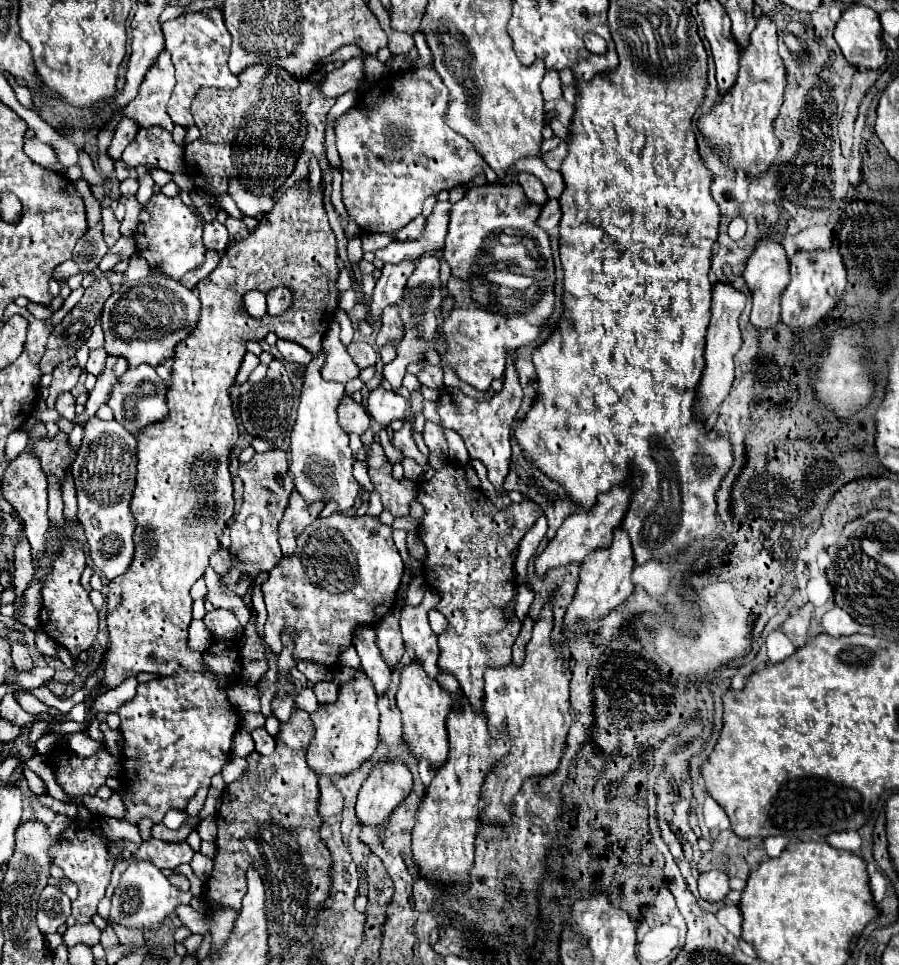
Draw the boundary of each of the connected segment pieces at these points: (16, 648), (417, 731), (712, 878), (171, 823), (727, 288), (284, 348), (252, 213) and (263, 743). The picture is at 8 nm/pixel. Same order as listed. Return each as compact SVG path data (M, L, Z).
M24 640L12 642L12 660L14 660L14 666L16 666L18 670L30 670L30 668L32 668L30 648L26 646Z
M412 662L402 668L402 682L396 694L396 704L402 712L404 724L404 742L410 748L412 758L426 760L432 770L440 768L440 764L448 756L448 732L446 732L446 718L450 714L450 696L432 680L418 662Z
M710 870L710 872L704 872L700 874L698 878L698 892L700 896L706 900L706 902L720 902L726 898L726 894L730 892L730 886L728 886L728 876L724 872L718 872L718 870Z
M171 809L165 814L162 822L167 828L175 830L184 824L186 818L188 814L185 810Z
M716 282L712 288L712 318L706 332L706 368L698 386L700 400L696 402L696 412L704 416L704 420L722 404L728 396L728 390L734 380L734 354L742 346L742 332L738 328L738 318L746 306L746 294L736 290L728 282Z
M278 340L276 342L276 348L284 356L284 360L288 360L288 362L308 364L312 360L312 354L304 346L300 346L296 342L290 342L290 340Z
M230 182L230 196L234 198L234 202L242 208L242 212L246 214L246 217L258 217L264 213L258 208L258 198L255 194L252 194L250 190L242 188L238 182Z
M264 728L254 730L254 732L252 732L252 738L254 738L254 742L256 742L256 750L258 750L260 754L272 756L272 752L276 750L276 742L274 742L274 738L272 738Z

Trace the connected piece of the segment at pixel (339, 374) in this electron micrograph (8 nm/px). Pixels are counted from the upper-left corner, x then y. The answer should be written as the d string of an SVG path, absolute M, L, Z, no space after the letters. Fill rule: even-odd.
M334 320L330 324L328 334L322 340L324 350L326 350L326 356L328 356L326 362L324 362L324 366L322 366L322 376L326 380L336 380L336 382L346 384L348 380L356 378L360 374L360 370L354 364L354 360L350 358L350 354L346 352L346 346L342 346L338 334L340 334L340 326Z

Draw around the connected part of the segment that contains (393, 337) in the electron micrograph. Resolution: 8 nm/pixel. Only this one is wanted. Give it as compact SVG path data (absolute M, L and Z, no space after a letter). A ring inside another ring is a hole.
M398 304L390 306L390 308L384 308L382 312L382 328L376 336L376 344L384 346L388 342L400 342L402 336L404 336L404 326L402 326L402 320L400 320L400 314L398 314Z

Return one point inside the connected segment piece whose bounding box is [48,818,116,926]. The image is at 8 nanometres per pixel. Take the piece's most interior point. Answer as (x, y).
(83, 850)

